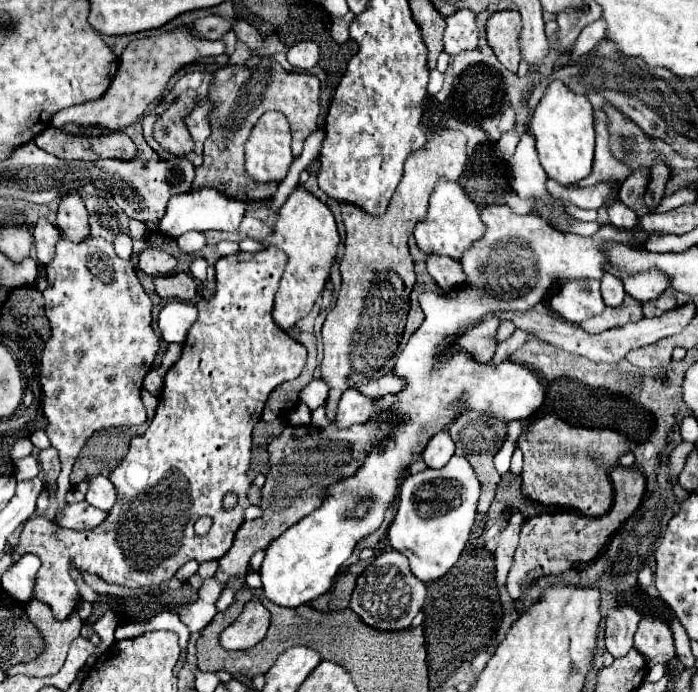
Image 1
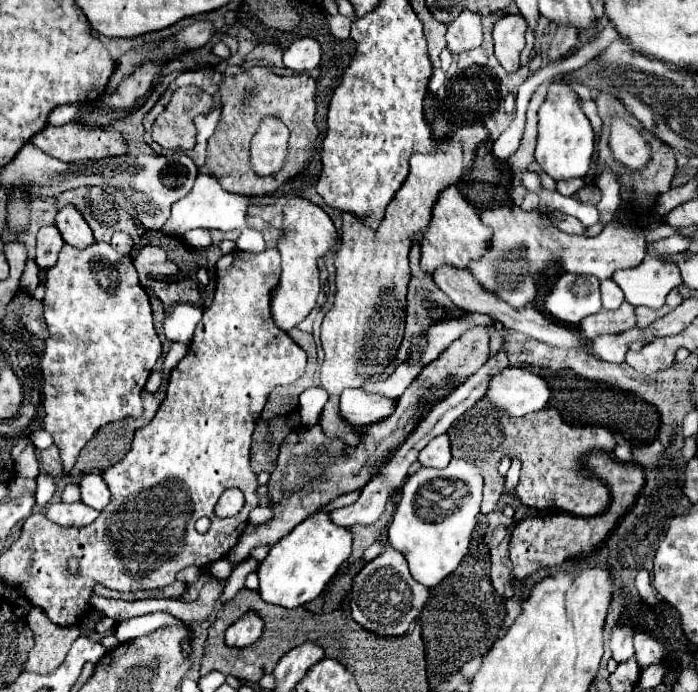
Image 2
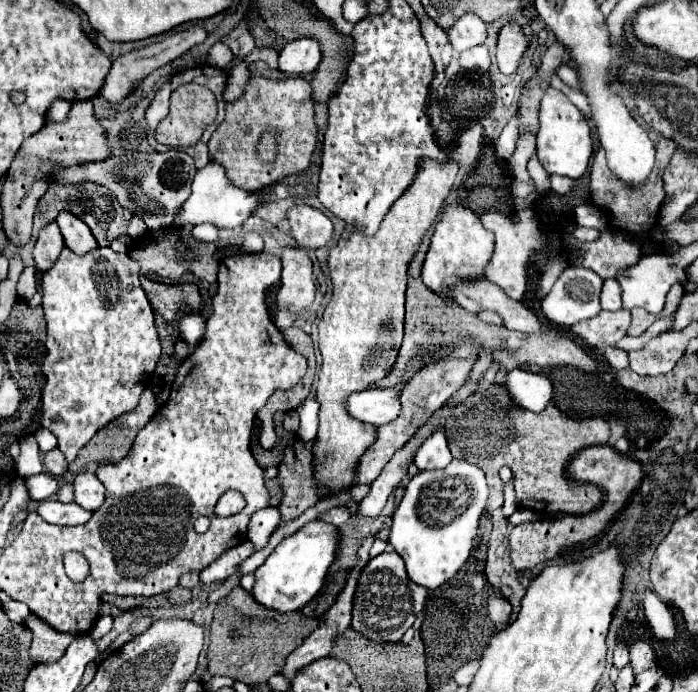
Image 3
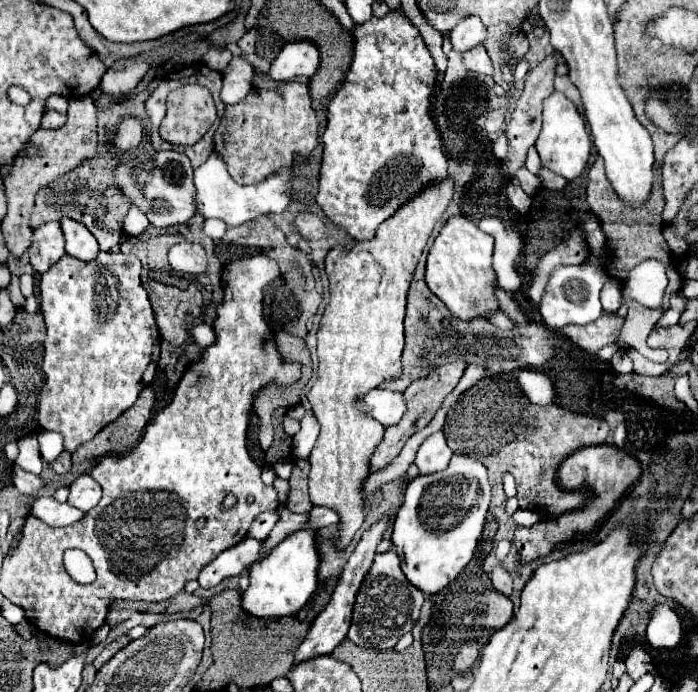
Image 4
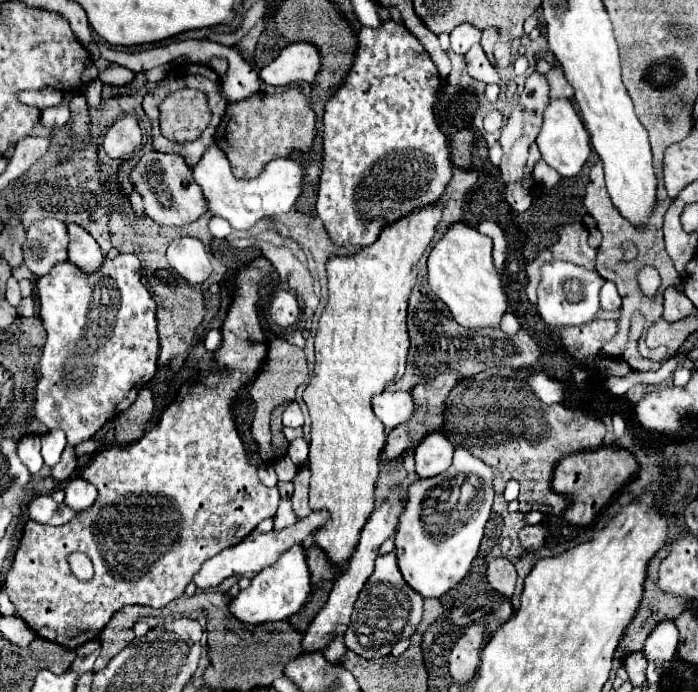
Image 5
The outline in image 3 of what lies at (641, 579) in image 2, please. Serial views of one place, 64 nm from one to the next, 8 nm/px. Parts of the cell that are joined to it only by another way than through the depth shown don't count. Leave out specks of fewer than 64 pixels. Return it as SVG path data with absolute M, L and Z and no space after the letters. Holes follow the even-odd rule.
M644 590L642 602L644 602L646 620L652 628L652 634L662 640L672 640L676 636L676 626L674 626L674 618L668 606L652 590Z

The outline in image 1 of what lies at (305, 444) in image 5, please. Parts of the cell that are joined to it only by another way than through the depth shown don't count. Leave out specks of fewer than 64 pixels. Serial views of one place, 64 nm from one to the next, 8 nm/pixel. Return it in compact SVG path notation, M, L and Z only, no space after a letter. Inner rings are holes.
M314 378L302 392L300 392L300 400L304 404L308 404L310 410L316 410L318 406L324 404L324 400L328 398L328 386L324 384L324 378Z

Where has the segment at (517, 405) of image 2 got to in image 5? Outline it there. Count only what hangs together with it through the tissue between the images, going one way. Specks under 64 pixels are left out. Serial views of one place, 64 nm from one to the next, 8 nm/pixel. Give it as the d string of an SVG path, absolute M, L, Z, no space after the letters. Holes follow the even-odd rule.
M532 374L526 382L528 382L530 390L540 398L540 402L556 404L556 402L562 400L562 394L564 394L562 384L552 380L552 378L548 378L546 374Z

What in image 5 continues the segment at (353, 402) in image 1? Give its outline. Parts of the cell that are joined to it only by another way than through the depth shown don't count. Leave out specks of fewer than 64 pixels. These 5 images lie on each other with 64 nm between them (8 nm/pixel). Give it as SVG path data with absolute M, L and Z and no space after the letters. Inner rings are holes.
M382 392L372 398L372 410L376 418L390 430L400 422L406 422L414 410L410 392Z

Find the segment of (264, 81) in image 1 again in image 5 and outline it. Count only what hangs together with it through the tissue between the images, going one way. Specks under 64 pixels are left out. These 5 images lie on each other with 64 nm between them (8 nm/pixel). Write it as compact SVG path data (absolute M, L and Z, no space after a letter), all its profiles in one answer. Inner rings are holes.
M288 86L276 94L256 92L250 98L230 104L216 128L216 144L226 150L232 172L240 180L256 178L274 158L290 158L294 150L308 152L316 138L316 114L308 98L296 86Z

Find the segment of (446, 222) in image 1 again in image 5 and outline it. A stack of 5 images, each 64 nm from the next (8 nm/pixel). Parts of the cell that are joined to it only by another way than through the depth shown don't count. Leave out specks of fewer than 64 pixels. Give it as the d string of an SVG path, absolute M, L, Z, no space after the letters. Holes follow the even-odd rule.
M454 222L434 244L428 256L428 284L432 292L450 308L454 320L466 328L496 328L502 314L508 310L500 274L492 264L492 238L480 234L464 222Z

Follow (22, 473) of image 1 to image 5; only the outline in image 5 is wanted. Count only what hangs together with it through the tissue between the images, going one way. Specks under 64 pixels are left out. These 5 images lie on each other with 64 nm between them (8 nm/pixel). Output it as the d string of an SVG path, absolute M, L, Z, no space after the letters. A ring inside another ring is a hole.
M28 434L18 442L18 456L24 462L24 466L36 474L42 468L42 456L40 456L40 436Z

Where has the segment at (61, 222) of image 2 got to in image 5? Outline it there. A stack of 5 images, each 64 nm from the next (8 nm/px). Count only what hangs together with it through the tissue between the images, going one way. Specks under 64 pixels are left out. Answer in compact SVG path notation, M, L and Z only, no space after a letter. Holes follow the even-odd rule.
M66 224L68 228L68 260L80 266L84 272L98 270L104 256L100 252L100 246L96 246L96 240L78 224Z

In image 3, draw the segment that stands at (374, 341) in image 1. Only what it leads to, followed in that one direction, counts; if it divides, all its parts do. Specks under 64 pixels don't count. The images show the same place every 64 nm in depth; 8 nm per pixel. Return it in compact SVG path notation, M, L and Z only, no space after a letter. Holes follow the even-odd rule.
M420 158L414 182L390 206L380 230L374 236L366 236L348 224L338 244L330 250L328 266L332 272L334 292L332 292L330 304L324 310L322 322L318 324L320 328L318 344L322 352L322 366L318 374L318 386L316 386L316 396L320 400L320 430L318 430L318 440L314 446L314 454L318 460L316 480L324 484L330 492L334 490L338 494L350 488L360 454L370 446L370 442L376 440L376 426L356 422L352 416L348 416L348 412L344 410L344 398L350 392L360 392L360 390L370 388L376 380L384 378L394 366L400 344L402 344L402 330L404 330L404 292L406 292L406 280L408 280L408 264L412 256L416 254L422 236L434 224L440 208L444 206L444 200L448 198L456 182L456 174L458 174L456 160L448 158L446 162L438 162L432 158Z

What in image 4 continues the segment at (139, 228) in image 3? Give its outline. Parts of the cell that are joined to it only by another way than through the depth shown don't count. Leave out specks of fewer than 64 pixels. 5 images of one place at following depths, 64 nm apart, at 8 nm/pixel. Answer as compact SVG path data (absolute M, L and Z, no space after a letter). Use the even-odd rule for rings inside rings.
M132 204L126 216L123 229L129 236L138 236L148 227L149 221L146 215L137 207Z

